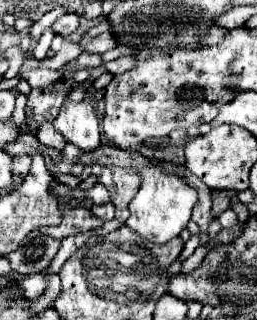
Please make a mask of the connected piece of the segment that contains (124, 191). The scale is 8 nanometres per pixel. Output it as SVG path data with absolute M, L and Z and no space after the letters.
M103 167L99 181L107 187L113 189L113 205L115 205L115 219L125 223L130 213L127 211L129 201L133 199L133 195L137 193L137 189L141 187L141 175L139 171L131 171L131 169L121 169L121 167Z

